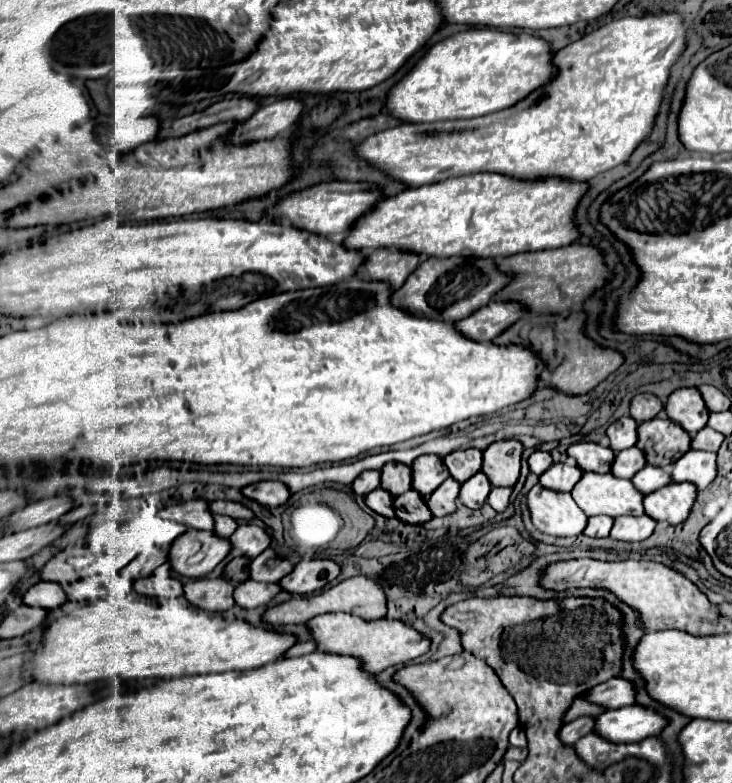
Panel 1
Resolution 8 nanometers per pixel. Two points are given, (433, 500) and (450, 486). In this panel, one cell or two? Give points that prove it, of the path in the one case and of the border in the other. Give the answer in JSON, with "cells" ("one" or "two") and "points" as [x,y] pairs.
{"cells":"one","points":[[450,493]]}

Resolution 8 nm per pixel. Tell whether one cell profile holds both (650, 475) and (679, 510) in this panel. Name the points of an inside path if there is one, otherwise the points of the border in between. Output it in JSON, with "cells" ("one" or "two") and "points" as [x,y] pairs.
{"cells":"two","points":[[644,495],[651,494],[651,492],[656,492],[657,490],[659,490],[659,488],[664,488],[665,486],[671,484],[672,482]]}

